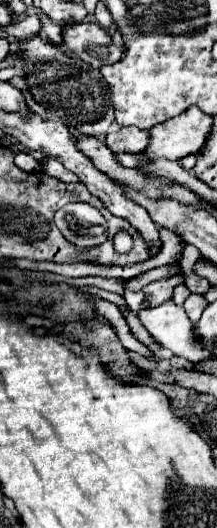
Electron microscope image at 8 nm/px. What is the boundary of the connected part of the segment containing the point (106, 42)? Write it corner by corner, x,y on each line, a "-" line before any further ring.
72,23
62,27
64,47
94,67
116,63
124,47
116,47
110,35
98,23

